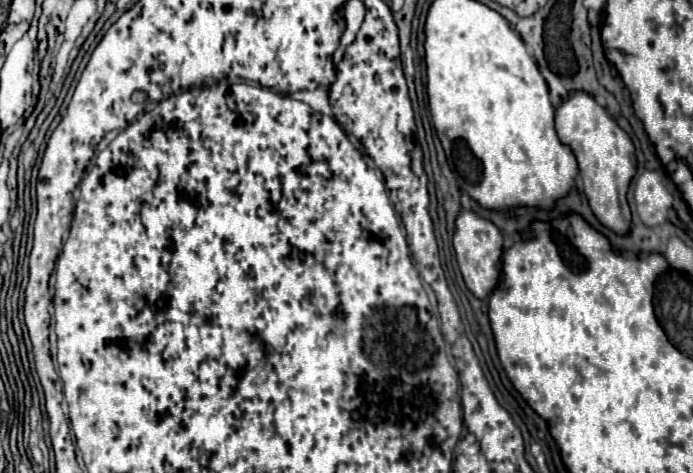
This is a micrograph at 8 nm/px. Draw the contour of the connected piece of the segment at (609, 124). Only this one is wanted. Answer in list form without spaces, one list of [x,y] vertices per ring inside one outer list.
[[[575,91],[555,109],[555,127],[559,139],[571,147],[577,165],[583,193],[595,217],[615,233],[627,233],[631,211],[627,205],[629,181],[635,175],[635,147],[631,137],[615,123],[615,119],[585,91]]]

